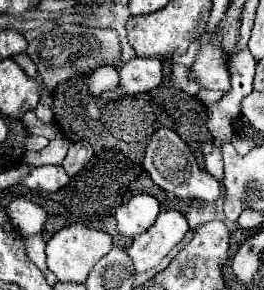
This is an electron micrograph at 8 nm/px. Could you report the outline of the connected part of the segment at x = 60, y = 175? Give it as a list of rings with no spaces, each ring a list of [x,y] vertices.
[[[38,166],[38,168],[32,168],[26,178],[20,180],[22,186],[30,190],[44,190],[44,192],[56,192],[68,182],[70,182],[70,176],[62,166]]]

